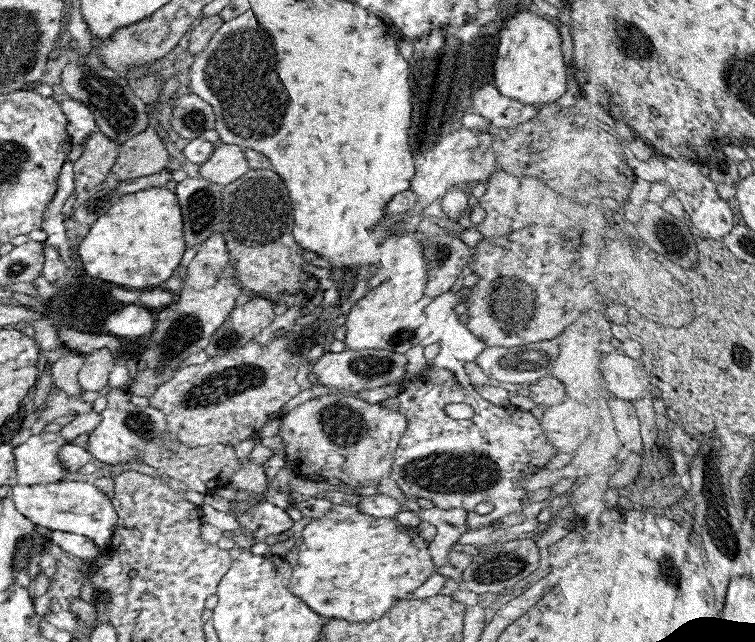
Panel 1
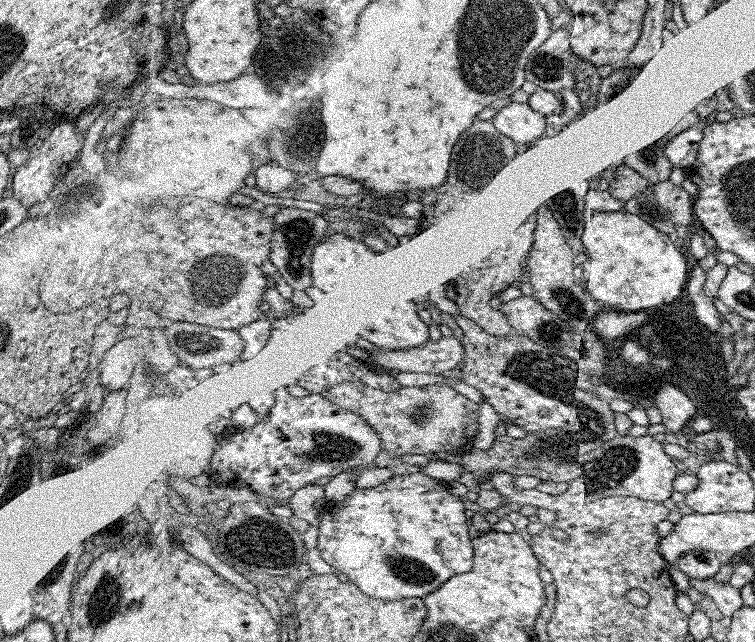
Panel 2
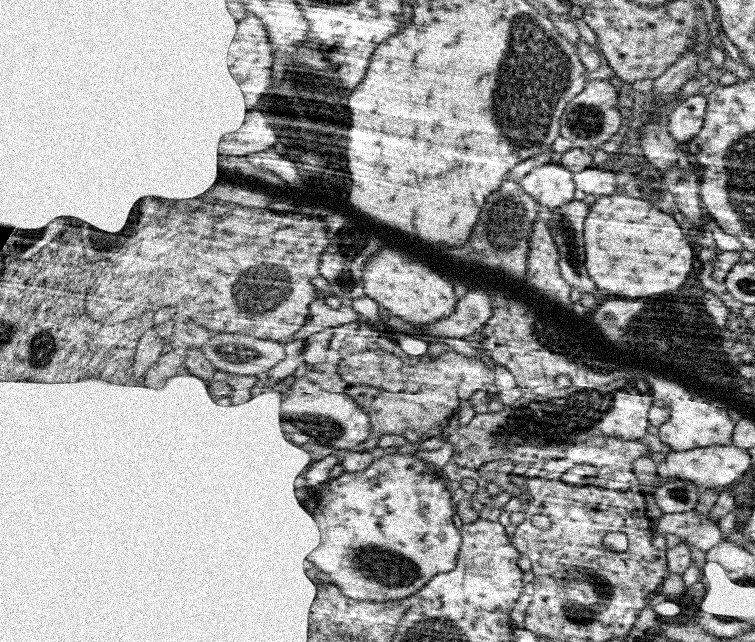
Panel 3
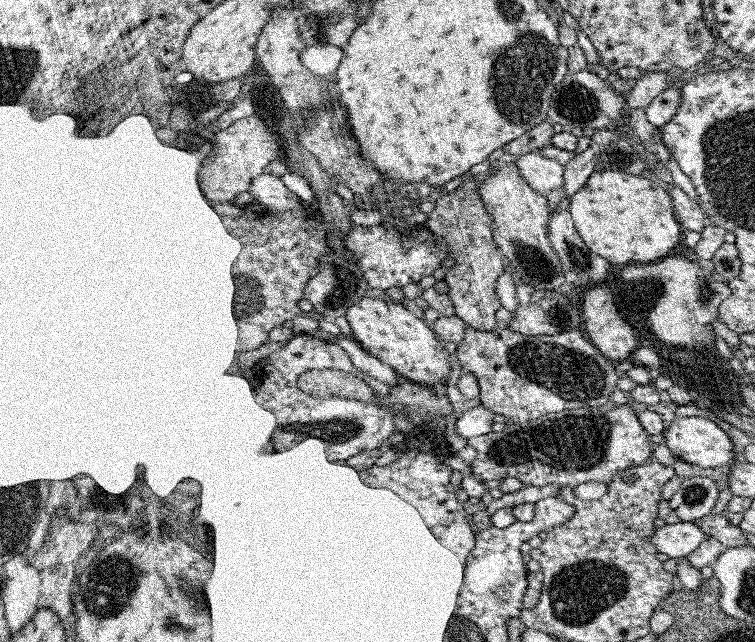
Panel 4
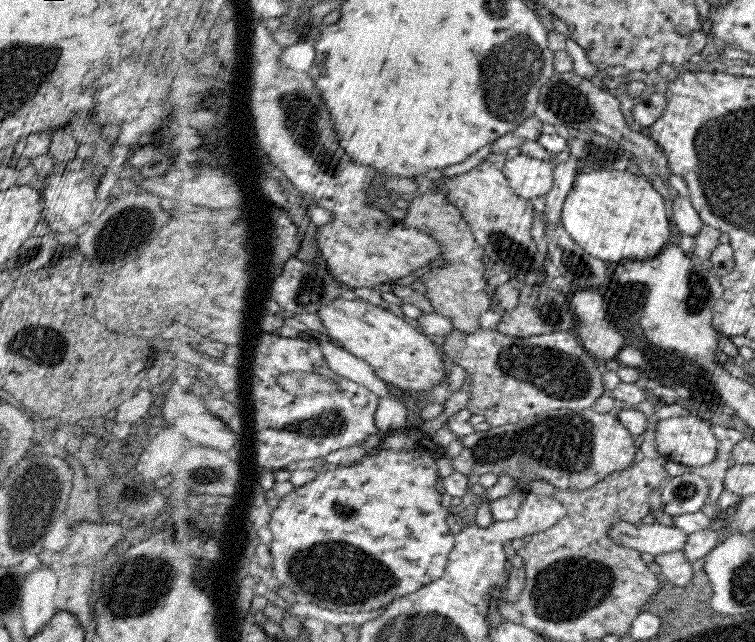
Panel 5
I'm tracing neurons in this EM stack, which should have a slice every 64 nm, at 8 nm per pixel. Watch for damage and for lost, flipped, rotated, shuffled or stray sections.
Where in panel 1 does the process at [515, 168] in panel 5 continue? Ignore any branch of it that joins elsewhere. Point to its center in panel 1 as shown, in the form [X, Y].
[227, 163]

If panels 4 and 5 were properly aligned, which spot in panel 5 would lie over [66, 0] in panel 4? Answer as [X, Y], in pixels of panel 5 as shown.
[86, 0]

